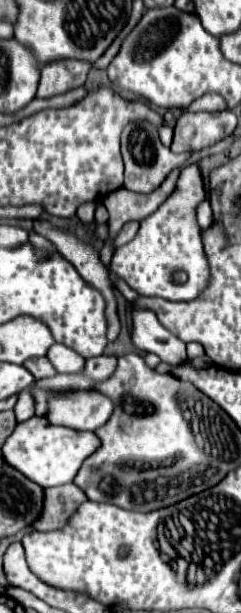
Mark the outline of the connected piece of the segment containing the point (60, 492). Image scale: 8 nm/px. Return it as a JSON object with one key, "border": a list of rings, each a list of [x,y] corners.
{"border":[[[75,483],[45,489],[45,509],[41,519],[33,527],[37,531],[61,529],[63,525],[69,523],[71,515],[85,499],[87,499],[85,493]]]}

